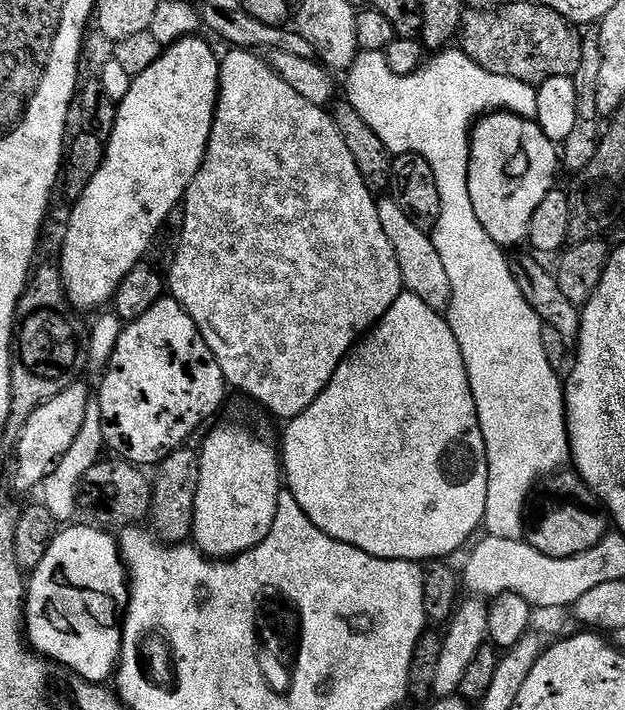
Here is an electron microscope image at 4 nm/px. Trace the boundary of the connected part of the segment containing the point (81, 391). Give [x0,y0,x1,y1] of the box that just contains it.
[12,382,90,493]

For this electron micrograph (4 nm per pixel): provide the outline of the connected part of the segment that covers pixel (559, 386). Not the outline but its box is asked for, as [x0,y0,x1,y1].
[342,51,570,540]

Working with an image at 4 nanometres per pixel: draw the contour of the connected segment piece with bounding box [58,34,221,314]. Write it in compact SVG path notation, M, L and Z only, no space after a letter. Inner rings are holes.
M199 35L188 36L184 40L178 41L176 44L172 45L172 47L165 47L163 51L160 53L160 57L158 58L158 62L154 62L154 66L149 66L147 70L142 70L142 74L138 74L137 76L132 77L132 85L130 86L130 90L126 94L126 98L122 98L118 101L118 107L116 109L116 121L114 122L114 130L110 134L110 138L106 141L106 147L104 149L104 161L102 162L102 166L98 170L98 174L94 174L94 178L90 182L90 186L86 186L86 194L84 197L78 201L75 201L71 205L72 208L72 217L68 220L68 229L64 232L64 245L60 248L60 261L58 261L58 267L60 269L60 273L62 274L62 282L64 283L64 289L66 290L66 294L68 295L68 300L71 302L72 307L76 309L77 312L81 314L89 314L88 312L95 313L97 310L95 308L100 308L104 303L111 301L113 297L115 297L116 291L118 290L118 286L122 282L122 278L126 278L126 274L130 274L130 270L134 270L134 266L138 263L141 263L149 255L152 240L156 237L156 231L160 229L162 226L162 222L166 222L166 218L170 213L173 212L174 209L181 207L182 201L184 199L184 193L187 192L188 187L190 186L190 182L194 177L198 174L198 170L202 166L202 162L204 161L204 155L206 154L206 150L208 149L208 143L210 142L210 130L212 129L212 123L214 122L214 114L216 113L216 103L218 102L218 94L220 93L220 62L221 57L216 56L216 52L211 48L210 45L207 44L204 40L199 40Z

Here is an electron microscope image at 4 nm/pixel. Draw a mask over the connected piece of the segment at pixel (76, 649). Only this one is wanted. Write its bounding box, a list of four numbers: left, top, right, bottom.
[23,523,128,684]

